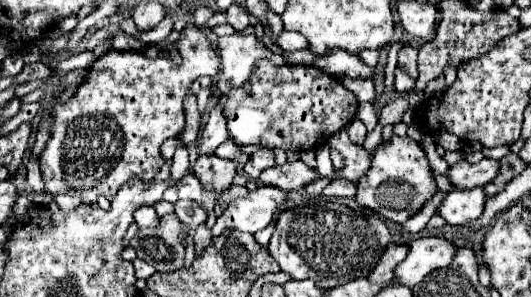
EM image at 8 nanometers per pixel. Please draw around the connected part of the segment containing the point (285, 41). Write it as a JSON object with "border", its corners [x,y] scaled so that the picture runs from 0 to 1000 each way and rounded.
{"border":[[[533,108],[522,128],[522,148],[540,168],[540,175],[556,175],[556,168],[582,168],[582,141],[574,135],[571,114],[563,108]]]}

